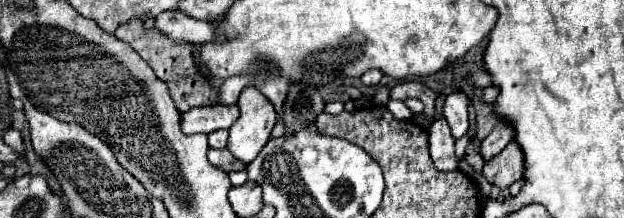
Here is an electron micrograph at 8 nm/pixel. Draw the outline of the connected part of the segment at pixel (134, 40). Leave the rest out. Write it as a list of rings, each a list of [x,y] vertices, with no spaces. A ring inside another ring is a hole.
[[[133,18],[133,22],[125,22],[115,30],[115,36],[123,42],[127,42],[129,46],[133,46],[133,50],[137,50],[137,54],[153,68],[153,72],[165,80],[169,84],[171,96],[177,104],[177,108],[181,112],[187,112],[195,106],[207,106],[207,104],[215,104],[217,102],[217,94],[219,90],[209,82],[209,78],[199,70],[199,66],[195,64],[193,58],[193,44],[189,42],[173,42],[171,38],[165,38],[165,34],[157,32],[157,28],[145,28],[145,22],[141,18]]]

